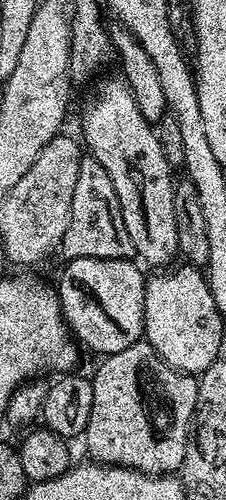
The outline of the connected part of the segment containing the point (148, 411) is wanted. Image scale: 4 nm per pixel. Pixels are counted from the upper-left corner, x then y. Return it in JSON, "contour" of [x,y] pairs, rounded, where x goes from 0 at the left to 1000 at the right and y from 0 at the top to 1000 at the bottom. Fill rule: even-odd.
{"contour":[[[637,678],[442,722],[447,732],[403,746],[403,838],[367,868],[398,916],[664,950],[779,948],[845,880],[876,756],[761,738]]]}

